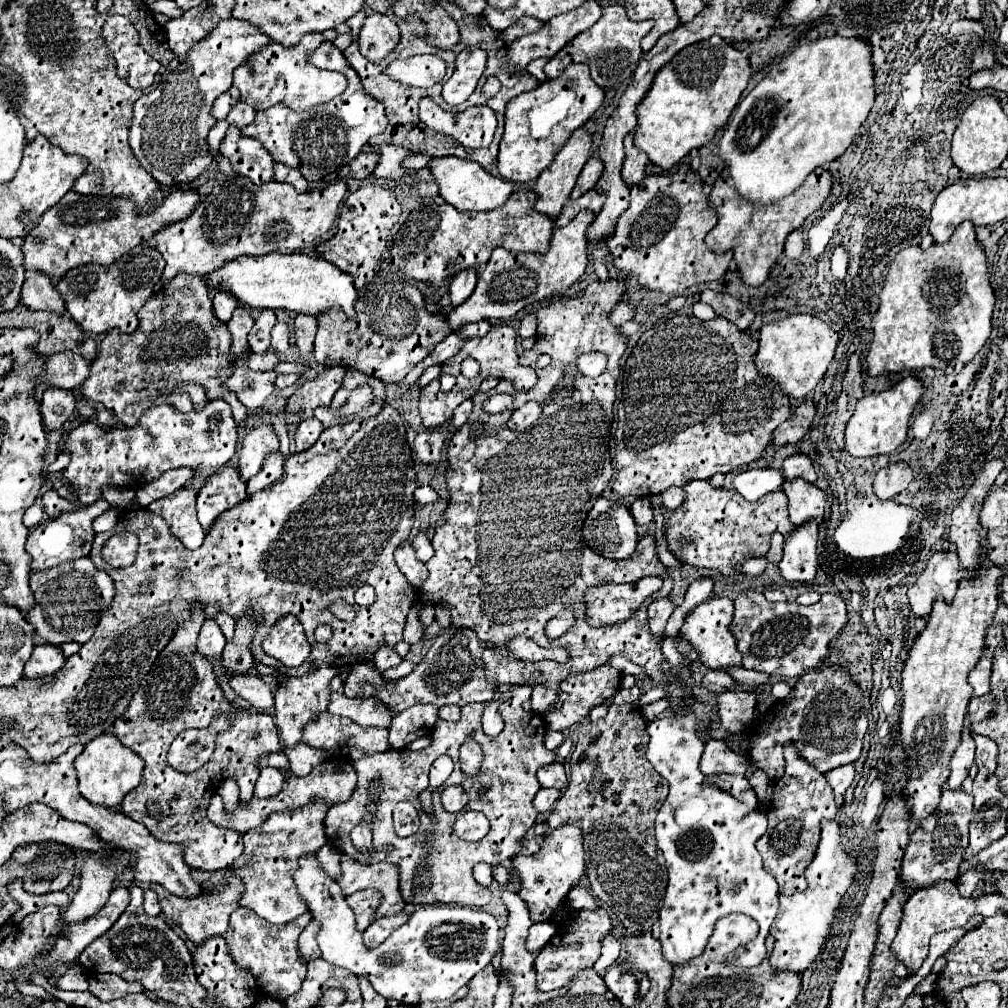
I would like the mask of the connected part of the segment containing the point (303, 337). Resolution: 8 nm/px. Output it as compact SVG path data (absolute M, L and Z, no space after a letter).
M297 315L293 329L295 329L297 349L299 349L299 361L305 361L313 353L317 319L309 319L309 315Z

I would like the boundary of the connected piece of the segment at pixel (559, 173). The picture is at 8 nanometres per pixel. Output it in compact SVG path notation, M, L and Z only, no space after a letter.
M577 129L567 143L561 147L561 151L555 155L553 163L543 171L543 175L535 181L535 193L537 193L537 203L535 209L547 217L551 217L553 221L559 217L565 201L569 199L569 193L585 165L585 161L589 159L589 149L591 149L591 135L585 129Z

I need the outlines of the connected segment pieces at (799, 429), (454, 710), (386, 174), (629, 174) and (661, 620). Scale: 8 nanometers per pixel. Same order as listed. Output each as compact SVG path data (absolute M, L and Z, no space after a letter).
M807 399L793 411L793 415L785 423L781 423L773 431L773 443L775 445L799 443L803 439L803 435L809 431L813 417L815 417L815 405L813 405L813 401Z
M445 705L439 709L439 717L445 721L459 721L461 717L461 707L457 705Z
M381 145L379 147L379 163L373 171L377 179L389 179L389 181L401 181L407 175L407 169L401 167L403 159L413 155L411 151L405 151L403 147L391 147L391 145Z
M629 133L625 137L625 161L621 177L627 185L639 185L645 177L645 169L647 169L647 155L633 145L633 133Z
M657 599L657 601L653 601L653 603L649 605L649 609L647 609L647 619L649 619L651 633L653 633L653 637L655 637L659 643L665 639L665 633L663 633L663 631L665 631L665 623L667 623L667 619L671 617L673 609L675 609L675 605L673 605L671 599Z

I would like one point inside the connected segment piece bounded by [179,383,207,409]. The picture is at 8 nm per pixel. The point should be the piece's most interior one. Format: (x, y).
(197, 396)

